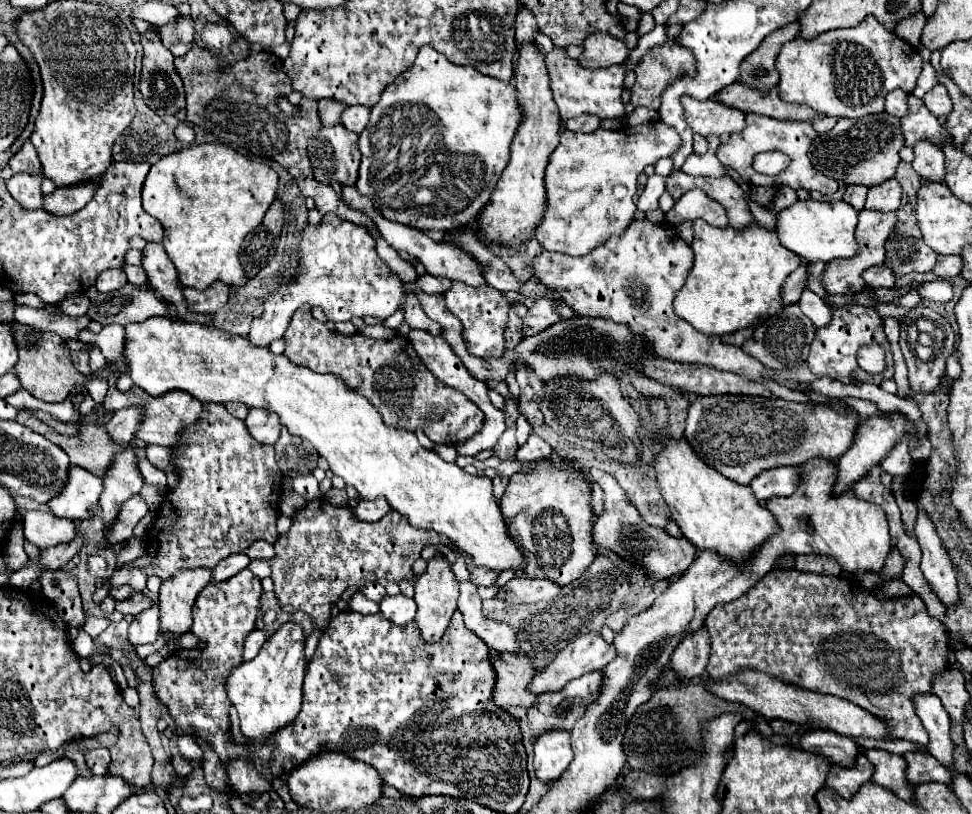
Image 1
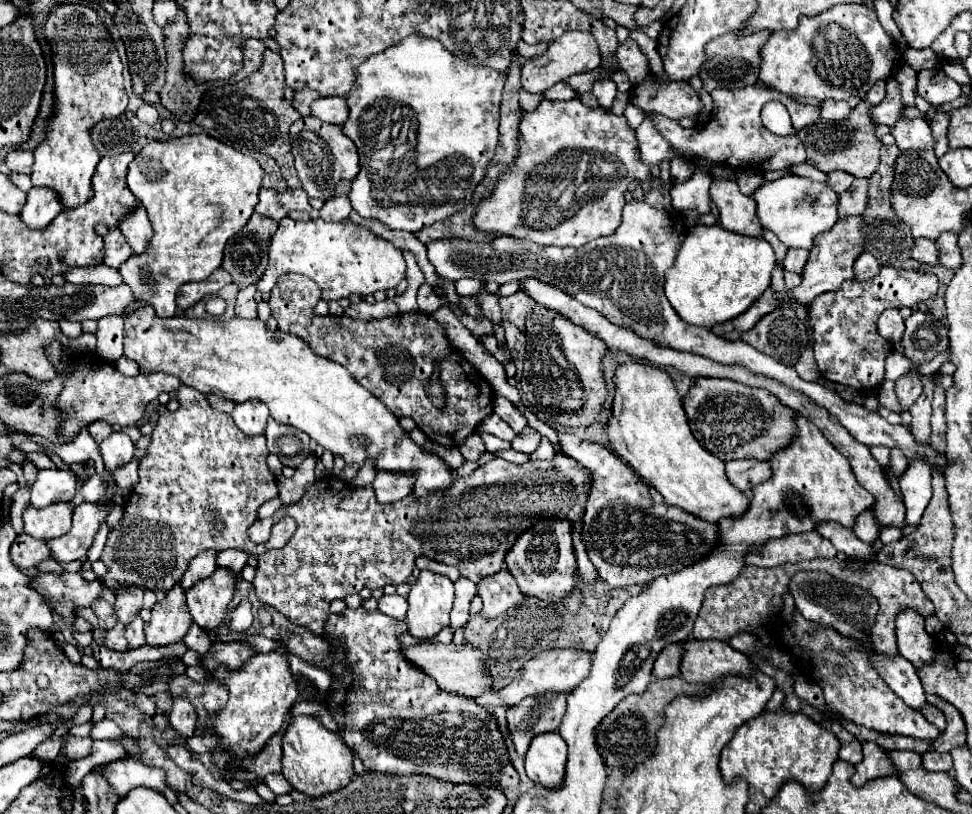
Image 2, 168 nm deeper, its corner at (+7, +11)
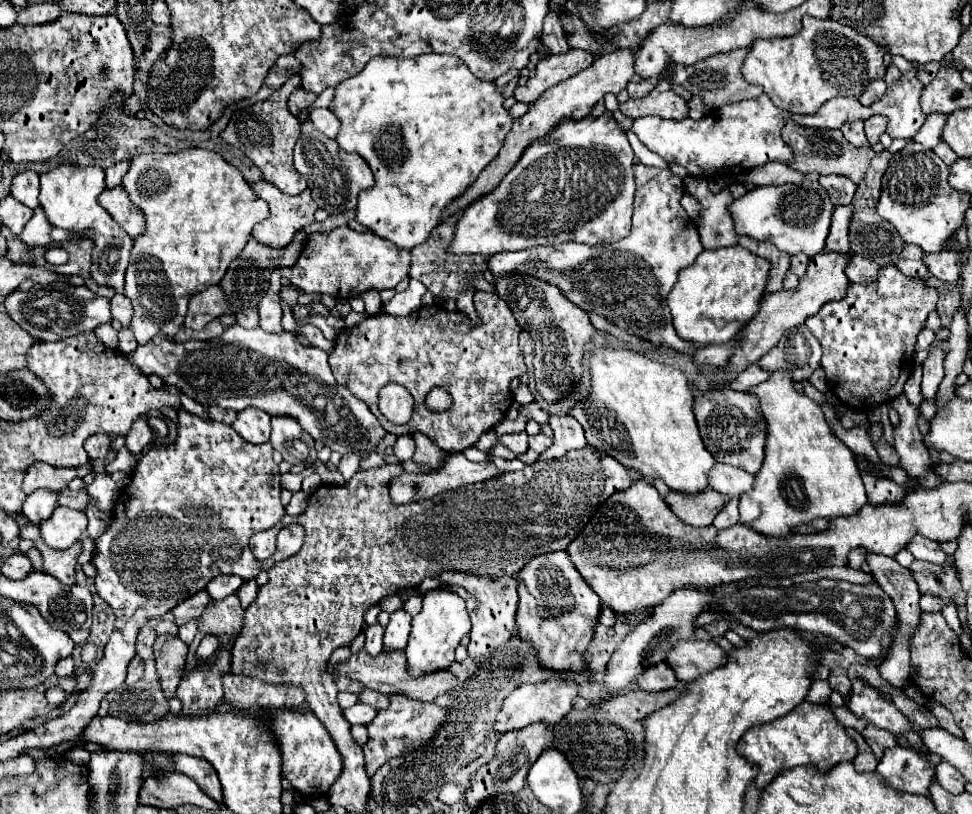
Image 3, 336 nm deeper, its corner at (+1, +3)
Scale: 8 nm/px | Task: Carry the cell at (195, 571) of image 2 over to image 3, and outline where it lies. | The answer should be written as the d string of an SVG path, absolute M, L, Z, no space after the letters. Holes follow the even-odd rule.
M205 590L197 592L197 596L191 596L189 600L185 600L185 604L179 604L175 610L173 610L173 616L175 616L175 624L177 626L183 626L187 624L189 620L193 618L199 618L203 608L207 606L209 602L209 596L205 594Z

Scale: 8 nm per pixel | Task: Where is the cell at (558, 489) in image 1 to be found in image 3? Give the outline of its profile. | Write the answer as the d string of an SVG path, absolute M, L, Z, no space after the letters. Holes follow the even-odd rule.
M551 552L533 558L517 578L517 634L521 640L533 644L539 666L555 672L579 672L589 676L589 664L585 662L583 654L601 616L601 598L579 576L567 552Z

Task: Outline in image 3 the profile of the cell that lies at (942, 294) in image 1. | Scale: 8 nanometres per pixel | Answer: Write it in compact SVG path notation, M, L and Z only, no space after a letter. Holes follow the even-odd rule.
M893 264L881 266L879 276L871 284L853 284L849 282L847 294L843 300L827 302L815 316L807 318L807 328L821 342L823 358L821 366L827 374L827 388L833 392L845 406L871 412L879 404L893 400L903 394L903 386L907 378L913 374L913 356L915 342L919 332L925 328L925 318L937 306L937 290L927 286L919 278L907 278Z

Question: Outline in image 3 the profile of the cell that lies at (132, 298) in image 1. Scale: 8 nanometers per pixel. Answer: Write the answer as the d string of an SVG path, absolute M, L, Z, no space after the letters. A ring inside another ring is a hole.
M53 282L53 284L33 284L29 290L17 290L11 292L5 298L7 314L23 328L27 330L35 340L45 342L57 342L69 336L75 336L77 332L89 332L95 330L103 322L111 322L111 310L109 300L97 296L87 286L75 286L69 282Z

